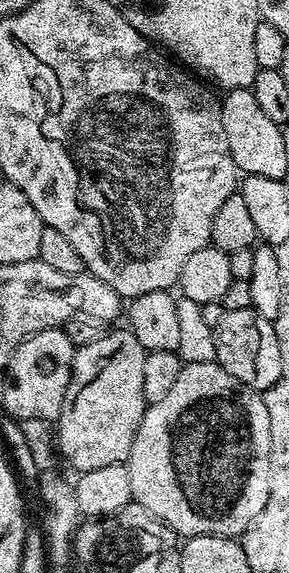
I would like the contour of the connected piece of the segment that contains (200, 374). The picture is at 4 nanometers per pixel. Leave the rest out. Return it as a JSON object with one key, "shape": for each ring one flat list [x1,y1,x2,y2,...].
{"shape":[[198,362,184,364,174,386,158,401,149,403,144,409,144,417,138,426,138,434,134,434,134,446,130,446,130,454,126,461,130,470,130,490,135,503,141,504,154,518,162,521,167,528,172,528,177,537,190,536,231,536,243,537,244,532,262,514,266,506,266,498,270,494,270,414,266,414,266,402,263,395,247,388,234,374,226,374,222,366,215,362]]}

